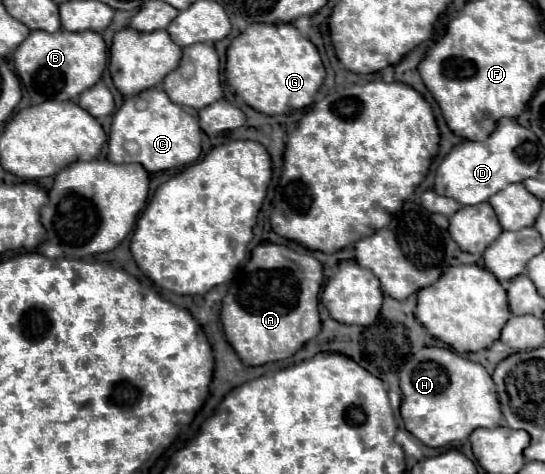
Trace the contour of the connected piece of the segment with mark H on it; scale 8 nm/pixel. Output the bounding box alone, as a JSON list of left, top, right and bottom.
[401,347,501,448]

